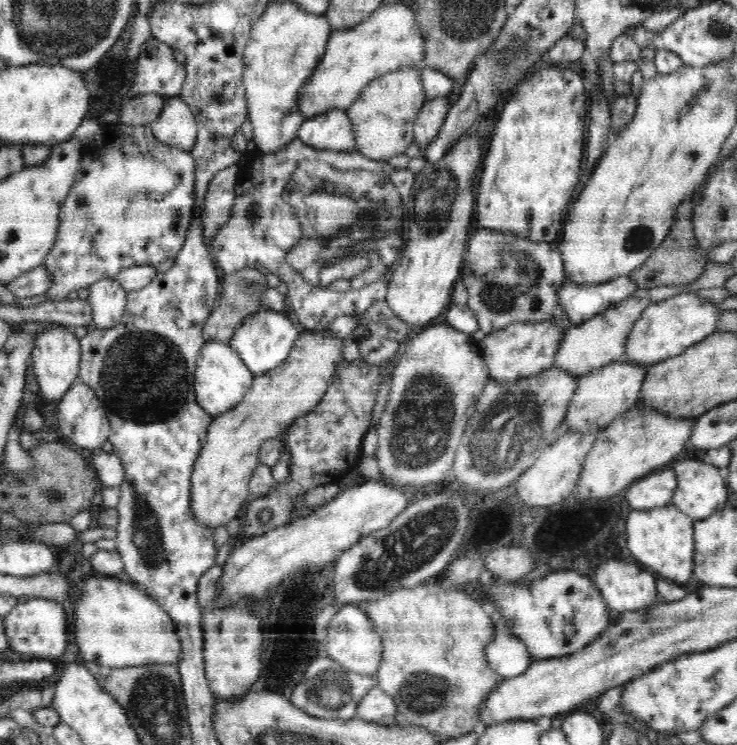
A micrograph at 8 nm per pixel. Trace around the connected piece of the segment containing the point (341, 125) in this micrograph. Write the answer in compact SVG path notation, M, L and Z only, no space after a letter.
M332 109L328 114L303 120L297 136L318 150L357 153L352 122L346 109Z

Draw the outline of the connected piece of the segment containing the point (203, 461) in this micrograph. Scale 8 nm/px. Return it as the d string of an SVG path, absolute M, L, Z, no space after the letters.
M301 328L301 334L292 350L290 351L289 357L283 362L280 363L278 367L272 370L268 370L267 373L257 374L253 376L251 389L248 390L246 394L242 397L242 400L226 412L220 413L213 417L210 426L208 427L208 432L206 438L203 440L203 445L201 451L199 452L198 458L196 459L194 470L192 471L191 476L191 490L190 490L190 512L192 512L192 517L198 521L200 526L212 527L213 530L220 525L224 525L230 520L236 518L236 514L243 512L242 506L246 504L246 500L248 500L248 494L250 493L249 489L249 480L252 478L252 474L254 474L254 470L256 467L261 464L260 459L258 458L258 454L260 454L260 444L262 442L266 442L272 438L282 438L284 432L292 426L292 422L296 420L296 418L300 418L300 416L304 416L304 414L308 414L308 412L312 412L316 405L320 402L321 398L326 394L326 390L328 390L328 386L332 384L332 378L334 378L334 374L336 372L336 364L343 360L342 350L344 348L344 341L341 338L337 338L335 334L331 334L328 329L322 330L310 330Z

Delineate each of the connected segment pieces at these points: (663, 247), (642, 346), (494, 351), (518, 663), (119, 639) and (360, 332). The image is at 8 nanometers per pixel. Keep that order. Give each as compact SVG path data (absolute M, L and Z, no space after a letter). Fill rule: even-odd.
M686 218L675 220L668 236L664 239L651 256L647 258L642 267L630 274L630 280L639 288L651 289L657 286L679 285L697 279L710 261L707 252L699 252L695 244L695 234L692 222Z
M678 293L670 298L650 303L632 326L626 346L624 361L638 365L655 365L682 354L688 347L702 342L716 331L720 318L718 306L696 293Z
M544 319L538 322L524 321L508 325L505 329L488 335L479 328L471 334L471 340L478 344L480 353L484 357L488 378L511 383L542 373L544 369L554 365L556 352L563 340L561 330L562 327L554 319Z
M499 631L485 646L484 656L492 671L502 678L518 678L534 662L524 642Z
M86 578L84 584L78 584L78 596L70 626L75 628L72 635L79 648L80 660L96 662L111 670L148 664L178 666L180 639L176 624L158 602L141 594L134 583Z
M385 300L374 302L356 319L358 322L351 339L358 346L360 357L368 364L387 362L400 343L413 335L410 325L396 317Z

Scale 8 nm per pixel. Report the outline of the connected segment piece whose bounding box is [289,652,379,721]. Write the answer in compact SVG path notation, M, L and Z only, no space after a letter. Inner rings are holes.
M322 652L309 660L304 680L300 680L300 684L294 688L289 699L294 706L314 717L345 721L357 717L358 703L369 690L377 687L378 684L377 674L361 676L356 672L345 670L340 663L336 662L336 659L330 658Z

